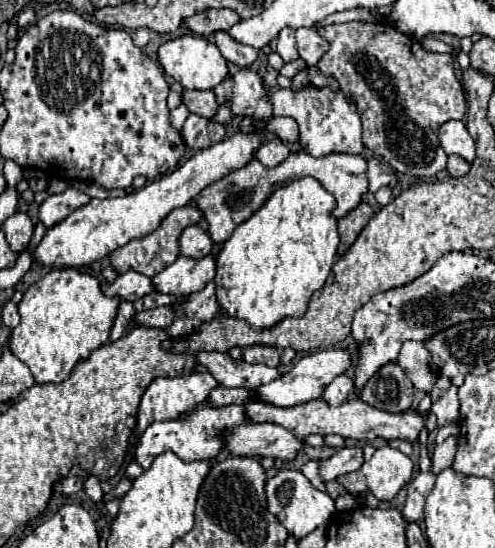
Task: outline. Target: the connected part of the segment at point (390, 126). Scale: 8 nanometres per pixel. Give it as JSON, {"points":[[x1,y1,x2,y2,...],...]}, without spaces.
{"points":[[346,22,320,26,318,34,328,40,330,50,316,64,322,76,336,78,344,94,352,98,362,118,362,140,376,156,388,162,396,172,410,176,432,178,446,168,446,152,440,148,438,128,448,120,462,120,466,114,466,100,462,86,454,74,454,58,450,54,426,52,420,42,398,32,390,24]]}

